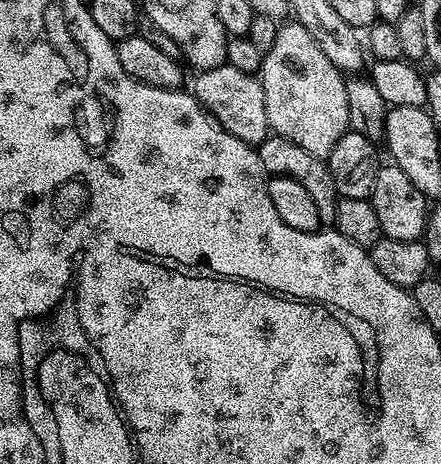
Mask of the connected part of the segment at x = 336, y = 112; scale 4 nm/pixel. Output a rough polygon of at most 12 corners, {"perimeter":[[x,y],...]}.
{"perimeter":[[298,21],[261,80],[270,132],[328,157],[351,123],[345,77]]}

